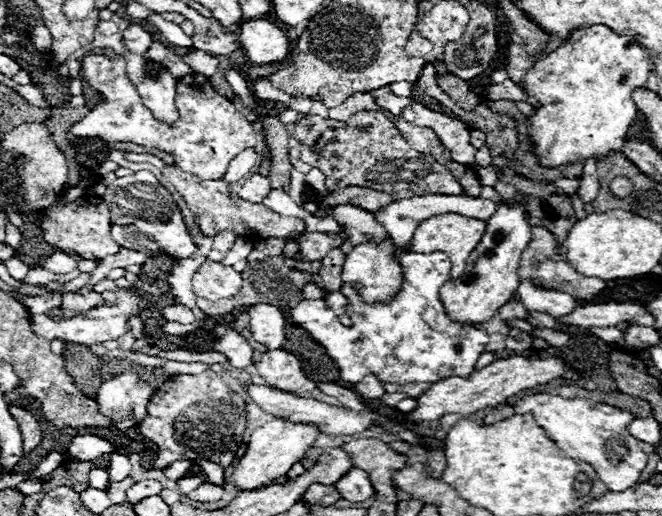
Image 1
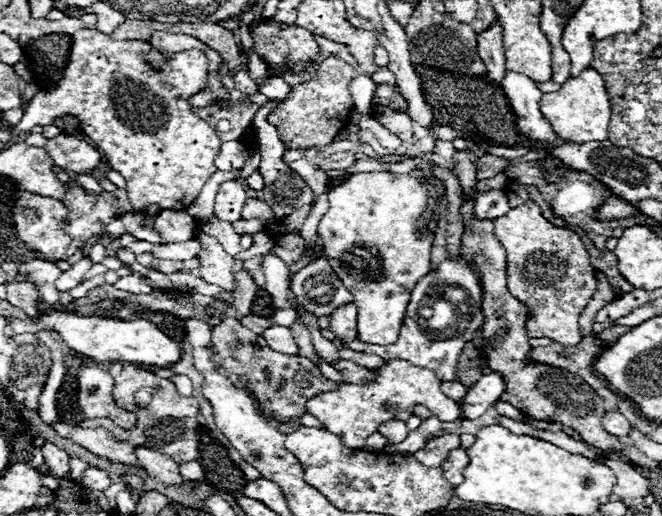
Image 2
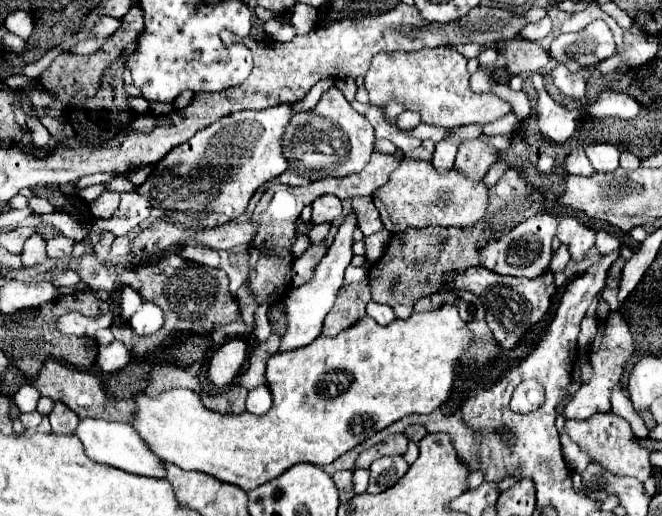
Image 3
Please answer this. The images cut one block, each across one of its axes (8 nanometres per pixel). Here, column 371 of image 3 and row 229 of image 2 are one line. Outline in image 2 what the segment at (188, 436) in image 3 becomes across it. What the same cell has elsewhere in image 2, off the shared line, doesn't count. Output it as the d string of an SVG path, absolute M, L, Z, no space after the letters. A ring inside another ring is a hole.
M358 172L328 192L328 212L318 224L318 234L324 242L324 256L332 264L336 276L354 294L358 308L358 340L378 346L394 344L400 336L400 326L406 316L406 306L412 288L432 272L430 252L434 244L436 224L446 204L446 186L432 172Z

